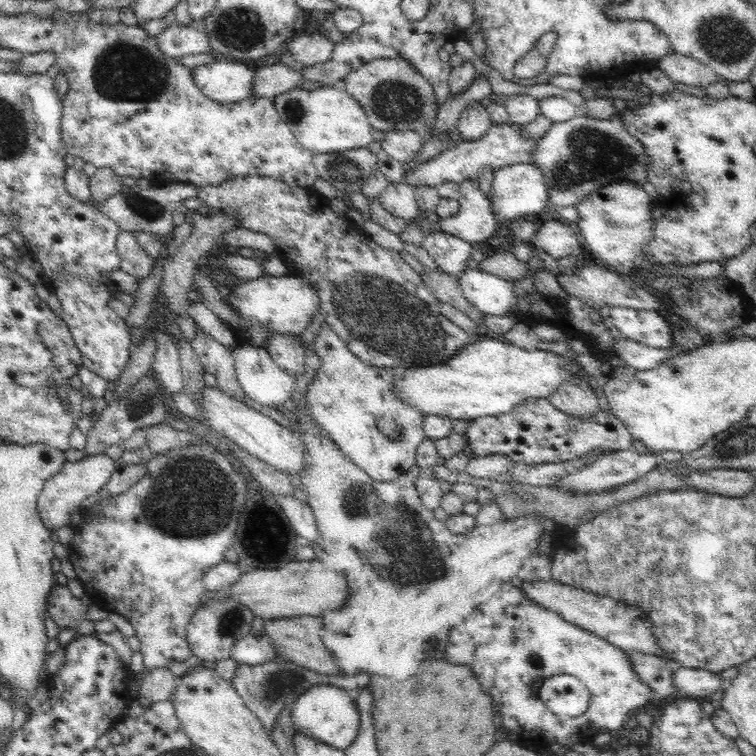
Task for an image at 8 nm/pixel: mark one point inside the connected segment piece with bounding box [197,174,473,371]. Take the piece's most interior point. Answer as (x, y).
(377, 304)

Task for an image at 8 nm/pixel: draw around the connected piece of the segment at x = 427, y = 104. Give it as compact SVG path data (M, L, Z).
M376 58L352 70L344 78L343 89L365 110L376 130L416 131L427 137L426 125L432 125L438 110L434 87L407 60Z

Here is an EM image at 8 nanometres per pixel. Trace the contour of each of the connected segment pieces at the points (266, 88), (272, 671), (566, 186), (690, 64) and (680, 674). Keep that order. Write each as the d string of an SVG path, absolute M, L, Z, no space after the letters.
M276 63L258 68L253 72L252 95L272 99L278 94L297 89L297 85L305 80L301 70L294 70L285 64Z
M281 658L256 665L239 664L236 661L236 667L238 667L238 670L236 670L236 674L234 674L230 683L244 701L246 707L257 716L268 734L271 734L272 728L274 728L278 713L282 712L288 704L292 706L296 697L300 696L304 690L308 690L315 684L326 683L328 685L328 682L332 682L332 686L340 684L338 675L318 674L305 666Z
M617 112L612 118L604 120L576 115L567 121L553 123L550 130L537 140L533 150L533 163L542 173L548 187L546 207L556 208L556 206L574 206L585 196L609 182L630 180L643 184L647 181L649 158L643 144L625 129L621 114Z
M676 52L658 59L655 67L674 84L682 83L690 87L705 88L719 80L709 66Z
M673 667L671 677L675 693L684 698L702 698L717 690L724 690L719 673L709 670Z

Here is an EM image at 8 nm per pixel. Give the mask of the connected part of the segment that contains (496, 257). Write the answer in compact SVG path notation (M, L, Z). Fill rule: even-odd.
M507 251L494 253L489 257L479 256L477 268L512 282L526 278L530 272L527 262L516 259L513 253Z

